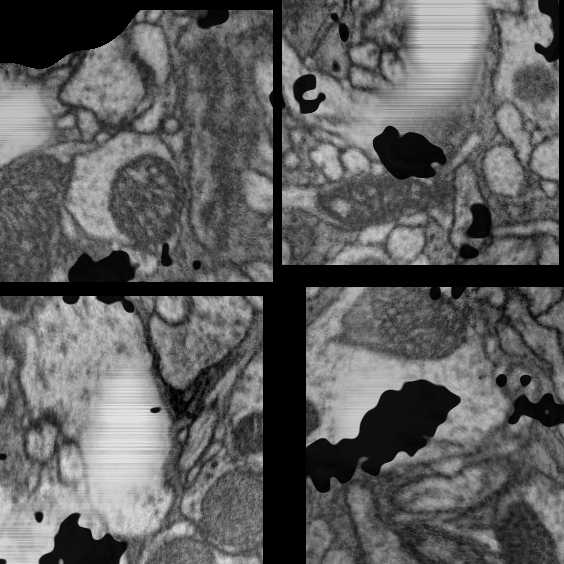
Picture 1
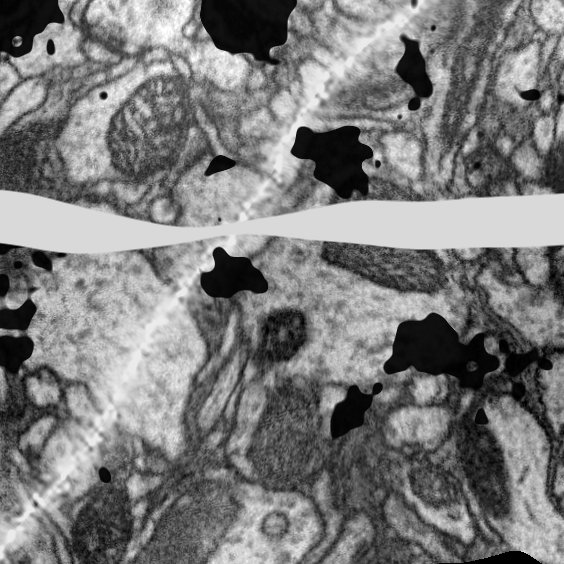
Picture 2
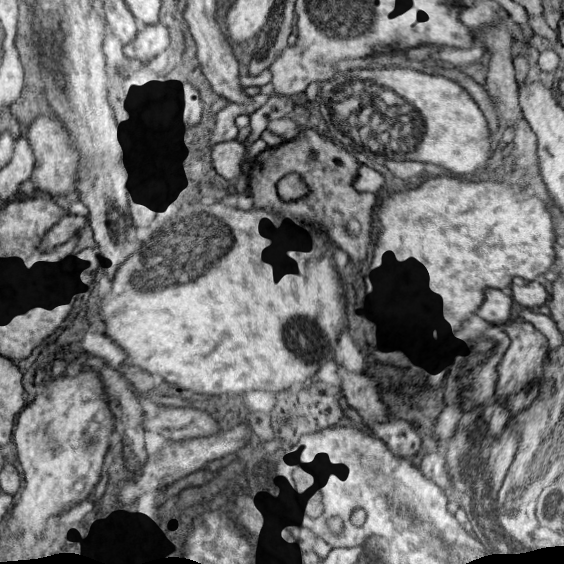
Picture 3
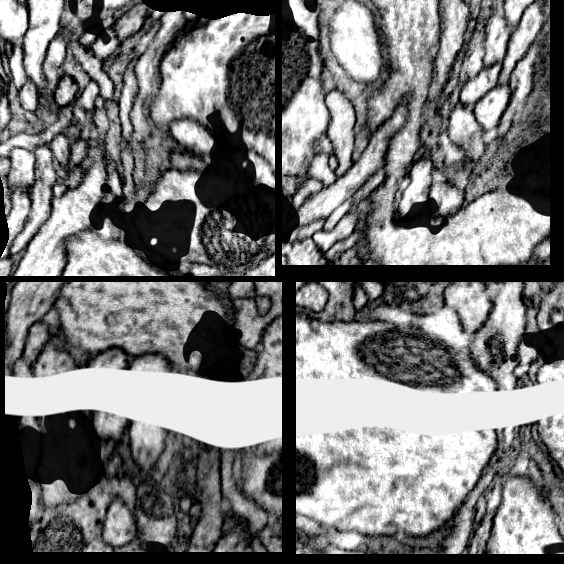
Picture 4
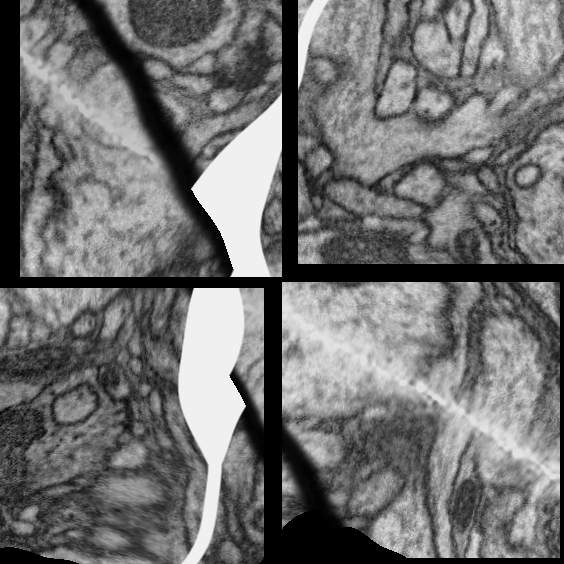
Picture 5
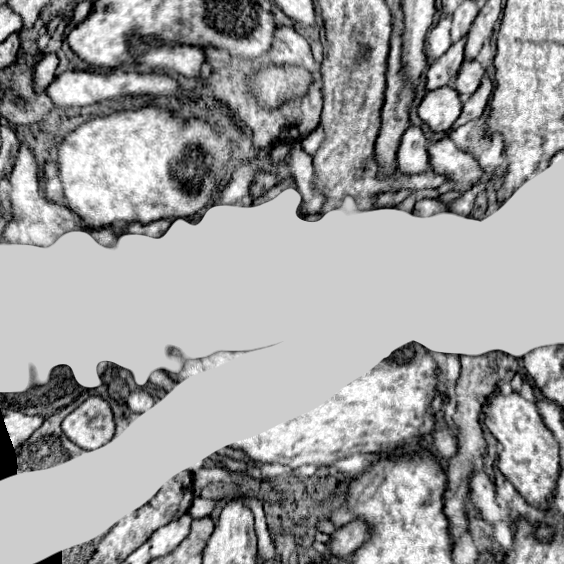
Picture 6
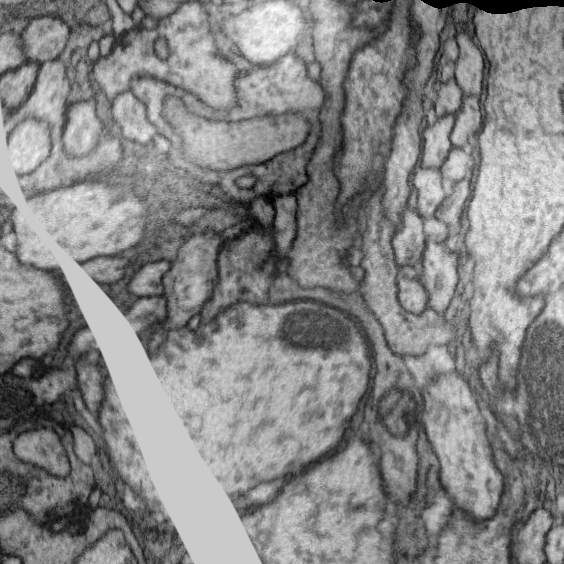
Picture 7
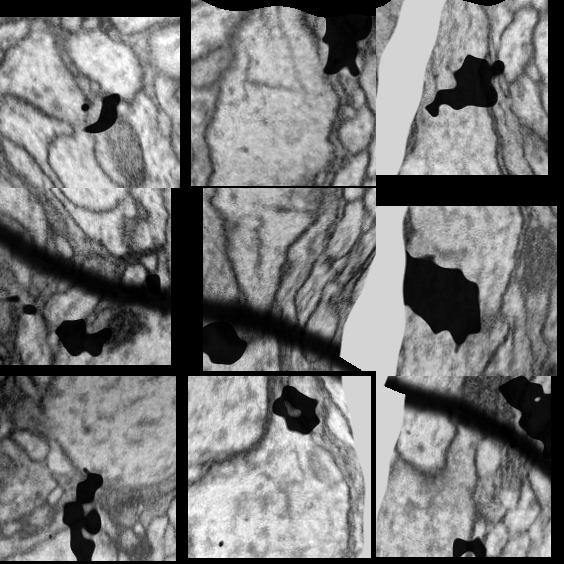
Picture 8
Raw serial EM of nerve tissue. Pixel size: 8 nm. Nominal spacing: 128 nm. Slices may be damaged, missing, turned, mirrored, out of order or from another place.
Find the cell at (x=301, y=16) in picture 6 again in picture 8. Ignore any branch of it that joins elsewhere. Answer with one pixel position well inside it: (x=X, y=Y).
(x=115, y=68)

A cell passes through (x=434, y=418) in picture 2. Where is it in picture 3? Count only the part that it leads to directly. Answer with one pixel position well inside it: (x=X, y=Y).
(x=190, y=424)

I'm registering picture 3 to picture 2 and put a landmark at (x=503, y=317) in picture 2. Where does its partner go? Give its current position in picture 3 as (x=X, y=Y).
(x=46, y=328)

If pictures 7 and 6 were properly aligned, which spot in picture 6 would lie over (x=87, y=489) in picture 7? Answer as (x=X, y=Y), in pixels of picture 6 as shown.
(x=186, y=490)

